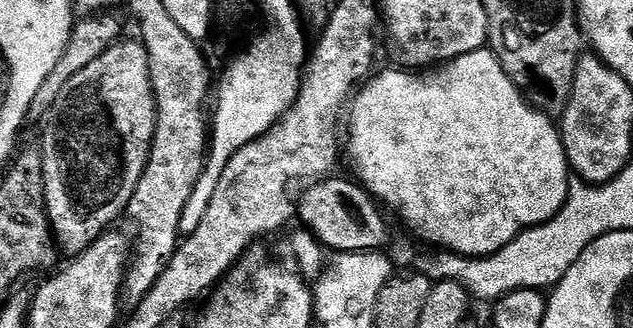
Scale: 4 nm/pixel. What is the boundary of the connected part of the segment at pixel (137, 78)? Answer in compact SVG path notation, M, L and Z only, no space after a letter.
M124 38L122 41L112 43L105 49L105 57L97 61L97 71L103 71L103 77L109 79L109 105L113 111L119 111L119 131L123 133L125 147L127 147L127 179L123 191L117 195L115 203L105 209L105 225L110 228L118 224L119 214L122 216L129 204L141 177L147 168L149 153L155 136L155 94L149 73L149 57L142 42L134 38Z

